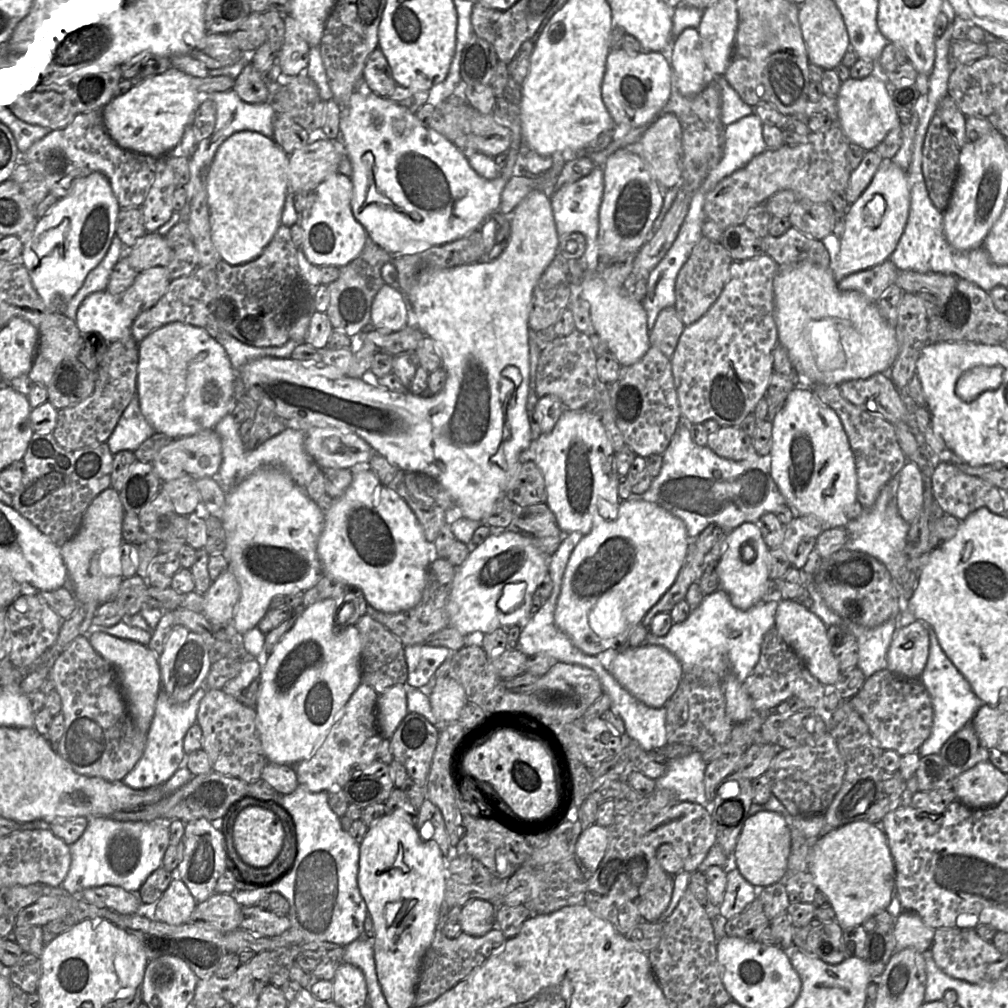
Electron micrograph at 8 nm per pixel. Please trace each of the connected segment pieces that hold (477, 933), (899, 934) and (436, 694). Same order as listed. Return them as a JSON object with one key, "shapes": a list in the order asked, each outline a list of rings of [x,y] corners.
{"shapes":[[[[475,899],[461,907],[459,925],[461,931],[474,937],[480,937],[495,927],[496,909],[492,903]]],[[[904,910],[894,924],[895,951],[911,948],[924,953],[930,949],[934,933],[935,929],[927,926],[917,913]]],[[[451,677],[438,679],[429,693],[434,716],[445,724],[458,722],[463,707],[468,703],[462,685]]]]}

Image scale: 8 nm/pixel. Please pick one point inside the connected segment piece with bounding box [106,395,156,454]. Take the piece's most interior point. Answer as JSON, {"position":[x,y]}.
{"position":[132,429]}

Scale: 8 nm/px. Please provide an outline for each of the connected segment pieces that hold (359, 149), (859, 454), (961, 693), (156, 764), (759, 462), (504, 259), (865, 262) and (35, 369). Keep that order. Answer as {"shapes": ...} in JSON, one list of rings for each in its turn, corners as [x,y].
{"shapes":[[[[355,90],[350,96],[348,103],[342,107],[340,119],[339,139],[345,146],[345,155],[352,165],[351,181],[353,183],[353,194],[351,208],[354,217],[365,228],[369,237],[393,256],[410,255],[423,252],[432,246],[442,245],[464,237],[468,233],[480,228],[480,225],[487,217],[492,217],[493,213],[498,212],[503,189],[511,177],[498,176],[495,179],[486,179],[480,176],[469,164],[469,159],[461,150],[449,139],[429,127],[429,124],[422,123],[416,114],[407,108],[400,106],[387,97],[382,97],[376,93],[362,93]]],[[[813,384],[811,389],[840,418],[855,457],[857,500],[864,509],[871,509],[882,488],[900,473],[908,461],[898,443],[894,425],[882,416],[871,414],[849,402],[841,394],[839,385]]],[[[927,625],[926,627],[930,641],[929,654],[920,680],[931,697],[934,717],[931,734],[917,751],[921,758],[931,754],[939,754],[946,741],[970,723],[976,711],[984,704],[946,656],[932,626]]],[[[161,684],[154,718],[147,733],[144,754],[135,767],[122,780],[127,786],[133,789],[148,789],[161,786],[182,766],[182,761],[186,757],[183,746],[184,737],[189,728],[197,723],[199,705],[206,690],[206,687],[199,688],[187,702],[179,704],[170,698],[162,689]]],[[[682,418],[668,448],[662,455],[661,471],[657,477],[653,478],[649,489],[641,495],[630,498],[655,503],[680,518],[691,540],[711,524],[722,528],[724,533],[729,533],[744,522],[755,523],[762,515],[776,513],[780,506],[788,505],[772,478],[770,454],[769,456],[755,454],[741,461],[720,457],[708,446],[702,447],[693,441],[689,425]]],[[[534,191],[528,194],[510,215],[510,236],[504,252],[494,261],[479,261],[448,269],[435,271],[431,275],[424,275],[411,291],[411,303],[418,318],[418,328],[430,337],[437,345],[442,367],[446,371],[445,385],[440,392],[430,397],[417,396],[410,391],[404,393],[388,392],[380,387],[371,386],[360,378],[352,378],[339,369],[324,363],[307,363],[294,359],[278,359],[263,357],[245,364],[238,376],[244,383],[250,395],[259,403],[272,410],[280,417],[289,421],[289,428],[308,430],[309,428],[334,427],[344,432],[351,432],[365,440],[375,453],[385,457],[388,462],[405,472],[416,472],[432,477],[440,483],[453,497],[457,513],[463,518],[482,521],[494,509],[495,504],[505,496],[513,475],[517,472],[520,456],[527,451],[532,443],[531,429],[527,414],[527,400],[529,392],[529,309],[535,285],[543,272],[547,269],[559,253],[560,238],[557,233],[550,197],[544,192]]],[[[892,159],[882,160],[871,183],[846,212],[845,232],[833,265],[837,283],[846,276],[872,268],[889,259],[895,250],[908,221],[910,190],[907,172]]],[[[51,312],[46,316],[38,332],[36,354],[27,374],[35,384],[47,387],[58,365],[66,359],[77,358],[82,346],[91,350],[93,355],[99,353],[93,342],[85,339],[75,322],[61,312]]]]}

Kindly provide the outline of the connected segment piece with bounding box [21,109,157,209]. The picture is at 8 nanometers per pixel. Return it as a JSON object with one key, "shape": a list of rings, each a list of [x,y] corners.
{"shape":[[[102,109],[77,114],[64,128],[49,132],[21,154],[27,162],[38,162],[45,170],[48,193],[64,197],[75,181],[93,172],[104,174],[120,208],[140,208],[155,179],[157,159],[120,147],[107,132]]]}

